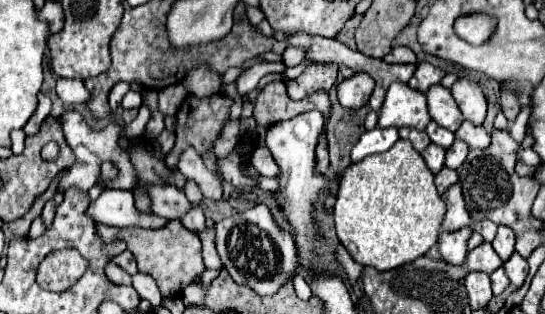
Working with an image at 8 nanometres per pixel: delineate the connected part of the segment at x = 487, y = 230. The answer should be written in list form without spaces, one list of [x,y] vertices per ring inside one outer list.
[[[483,219],[483,221],[475,221],[475,223],[473,223],[473,231],[481,233],[485,241],[493,241],[493,239],[495,239],[495,231],[497,231],[497,225],[495,225],[493,221]]]

